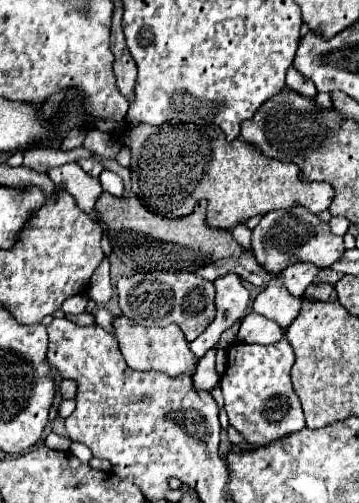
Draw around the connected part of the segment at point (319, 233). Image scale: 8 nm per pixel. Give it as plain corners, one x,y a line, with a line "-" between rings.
295,205
291,209
279,209
263,215
259,225
253,229
251,237
251,251
257,259
257,263
267,273
281,273
289,265
309,261
317,267
331,267
343,253
343,237
333,235
329,229
329,223
321,221
315,213
311,213
303,205

